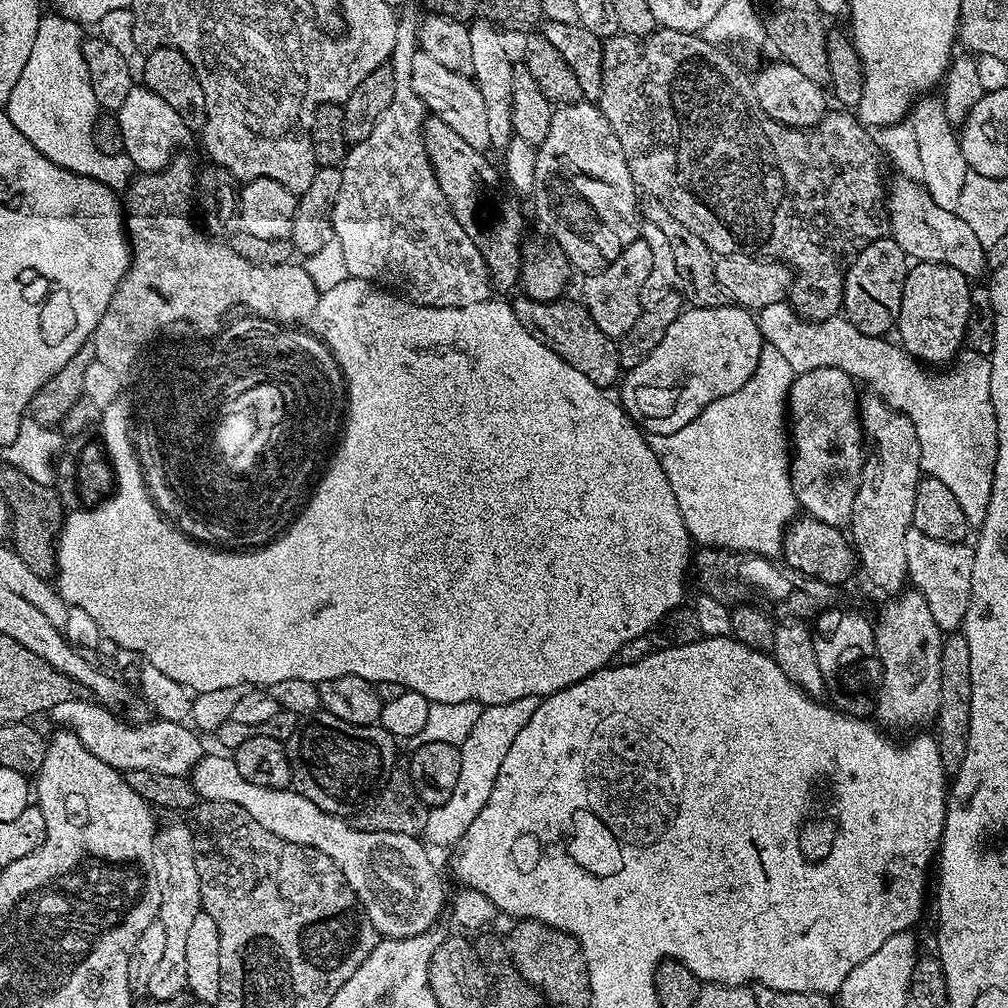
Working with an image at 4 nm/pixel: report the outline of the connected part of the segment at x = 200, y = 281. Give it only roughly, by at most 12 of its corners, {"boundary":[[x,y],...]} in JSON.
{"boundary":[[180,154],[137,175],[134,245],[90,344],[136,372],[172,348],[310,331],[303,265],[254,265],[194,216]]}

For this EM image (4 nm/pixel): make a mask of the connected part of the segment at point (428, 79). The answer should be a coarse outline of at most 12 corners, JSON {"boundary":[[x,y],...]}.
{"boundary":[[417,50],[414,94],[470,146],[493,147],[486,102],[463,76]]}

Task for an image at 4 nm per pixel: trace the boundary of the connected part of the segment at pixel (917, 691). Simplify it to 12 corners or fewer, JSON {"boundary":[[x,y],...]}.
{"boundary":[[901,590],[874,620],[874,716],[931,725],[942,646],[930,605]]}

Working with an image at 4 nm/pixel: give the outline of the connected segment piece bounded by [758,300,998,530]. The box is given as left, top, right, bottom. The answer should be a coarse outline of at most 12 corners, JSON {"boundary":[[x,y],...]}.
{"boundary":[[759,309],[793,373],[841,368],[914,426],[920,470],[990,510],[992,361],[964,350],[935,376],[837,314]]}

